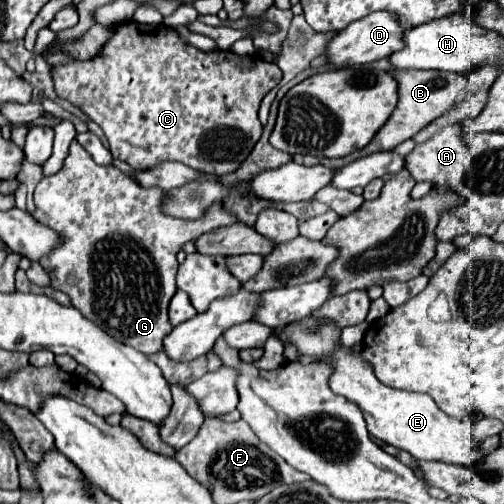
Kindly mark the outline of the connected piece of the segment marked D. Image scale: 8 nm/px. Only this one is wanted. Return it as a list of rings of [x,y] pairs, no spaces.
[[[376,11],[364,19],[358,19],[356,23],[348,25],[344,31],[340,31],[326,49],[326,55],[330,59],[330,63],[336,63],[338,67],[346,67],[346,65],[364,65],[364,63],[372,63],[384,57],[390,57],[392,53],[396,53],[398,49],[404,49],[404,33],[406,27],[400,23],[400,17],[396,13],[390,11]]]

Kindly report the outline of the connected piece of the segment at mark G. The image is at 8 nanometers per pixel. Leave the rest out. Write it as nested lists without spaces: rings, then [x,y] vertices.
[[[76,139],[70,145],[70,155],[64,159],[64,167],[54,175],[44,177],[34,189],[34,217],[64,237],[64,245],[56,249],[56,253],[40,259],[40,265],[52,277],[50,285],[68,293],[72,305],[80,309],[84,317],[96,321],[96,325],[100,325],[106,333],[112,333],[118,341],[124,341],[146,355],[160,351],[164,337],[172,331],[168,321],[168,303],[176,293],[176,253],[186,241],[238,223],[238,217],[226,209],[222,201],[210,205],[210,209],[194,221],[166,215],[162,209],[164,201],[166,197],[162,189],[152,189],[150,195],[148,189],[140,187],[136,181],[128,181],[128,177],[124,177],[114,165],[94,163],[90,153],[84,151]]]

